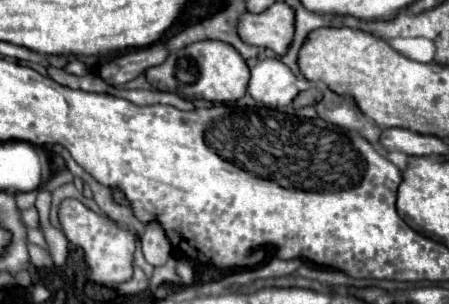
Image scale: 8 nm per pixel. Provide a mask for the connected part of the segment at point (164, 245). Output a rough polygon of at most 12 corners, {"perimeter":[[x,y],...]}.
{"perimeter":[[152,221],[142,235],[148,263],[168,261],[172,245],[164,229]]}

